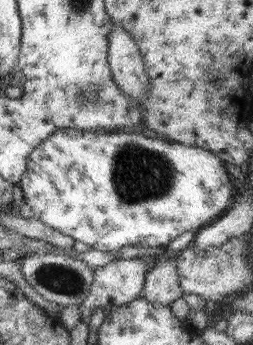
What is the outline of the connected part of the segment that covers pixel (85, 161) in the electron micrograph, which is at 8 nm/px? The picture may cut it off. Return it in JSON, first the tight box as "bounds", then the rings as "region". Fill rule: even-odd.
{"bounds":[18,129,236,252],"region":[[[58,129],[53,135],[47,137],[38,145],[29,156],[27,171],[21,177],[18,186],[23,190],[24,201],[32,209],[32,216],[45,223],[50,228],[56,229],[63,235],[68,235],[74,241],[83,241],[92,249],[99,251],[117,252],[121,247],[152,247],[167,246],[173,239],[177,239],[185,231],[196,233],[200,228],[210,224],[215,217],[220,215],[227,203],[232,202],[236,192],[233,183],[229,181],[223,160],[203,147],[183,145],[179,142],[167,142],[160,138],[151,138],[145,134],[135,133],[132,130],[102,131],[83,129]]]}

